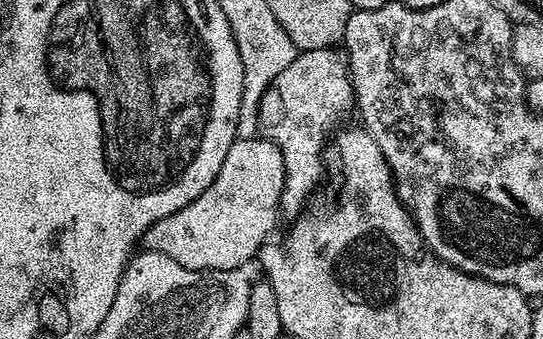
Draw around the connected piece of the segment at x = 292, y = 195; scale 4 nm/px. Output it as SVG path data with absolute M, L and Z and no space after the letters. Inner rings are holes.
M340 48L306 49L298 52L291 63L267 87L261 100L257 127L260 136L273 141L283 155L285 186L281 196L282 214L289 219L302 212L305 200L321 181L325 165L321 156L325 153L325 140L334 132L333 124L344 113L353 113L355 98L353 80L349 78L349 58Z

